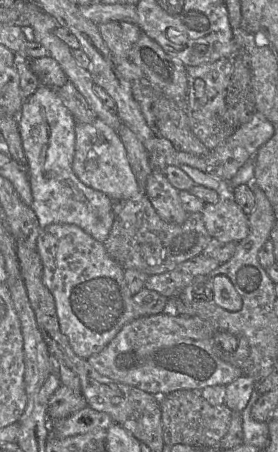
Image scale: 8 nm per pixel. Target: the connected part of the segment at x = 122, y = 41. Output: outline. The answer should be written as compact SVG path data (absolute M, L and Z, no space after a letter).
M112 21L98 25L102 39L114 58L129 58L141 30L132 23Z

